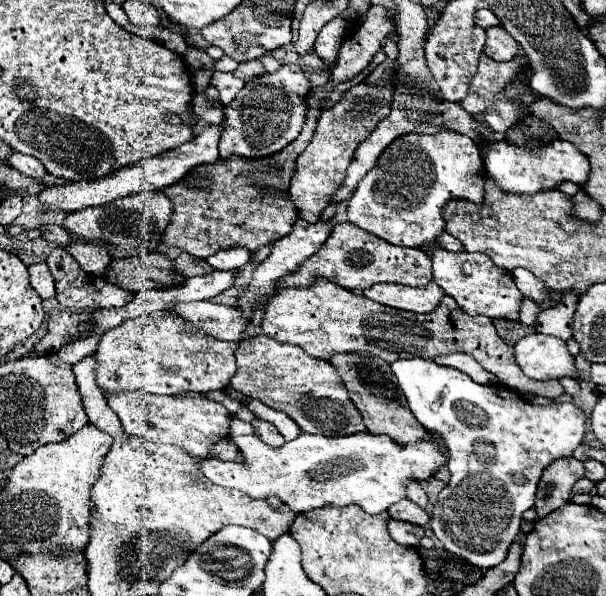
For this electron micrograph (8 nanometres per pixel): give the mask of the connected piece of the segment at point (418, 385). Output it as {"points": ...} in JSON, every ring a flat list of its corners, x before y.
{"points":[[412,358,412,362,398,360,390,366,416,420,428,430,436,430,448,446,450,482,438,494,430,528,434,530,436,538,442,540,448,552,460,554,460,558,468,560,480,570,500,564,506,558,514,538,520,534,522,512,534,508,536,486,544,468,558,458,572,456,576,446,582,442,586,414,572,402,552,402,548,406,530,404,506,386,480,386,472,382,468,374,456,368,438,366,424,358]]}

